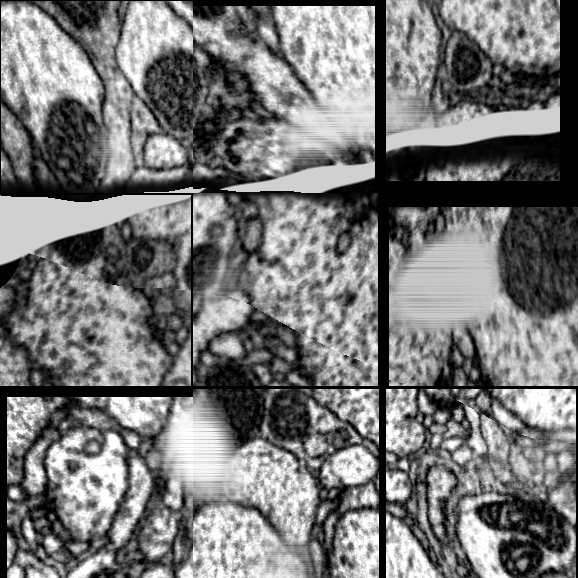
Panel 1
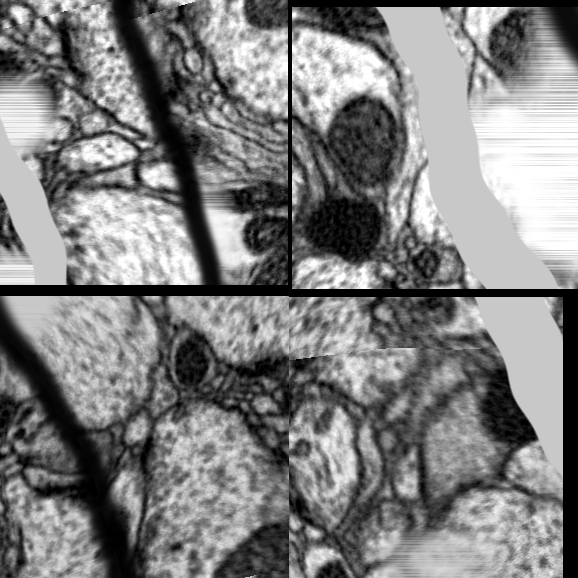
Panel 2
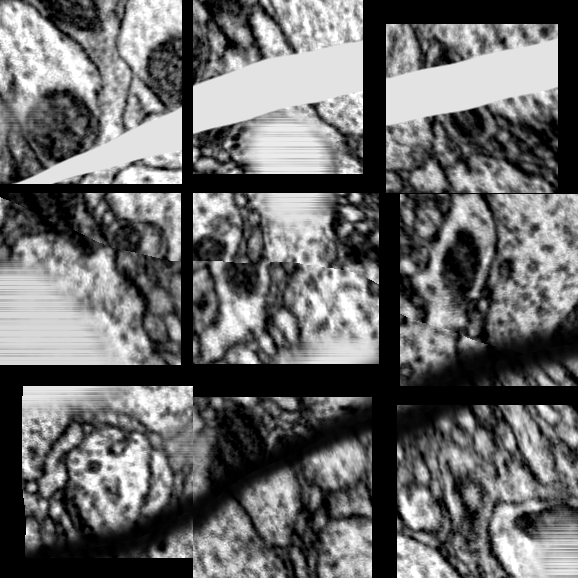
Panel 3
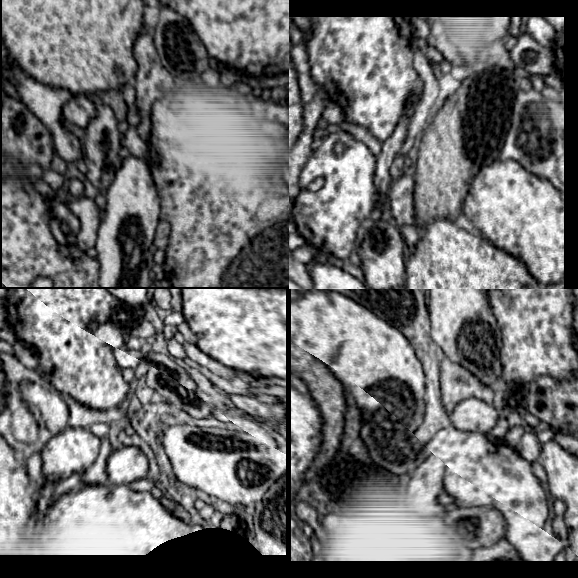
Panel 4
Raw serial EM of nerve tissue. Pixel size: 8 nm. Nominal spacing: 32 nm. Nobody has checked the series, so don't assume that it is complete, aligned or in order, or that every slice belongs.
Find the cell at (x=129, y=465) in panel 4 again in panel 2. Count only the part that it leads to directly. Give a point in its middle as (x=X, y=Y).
(x=163, y=176)

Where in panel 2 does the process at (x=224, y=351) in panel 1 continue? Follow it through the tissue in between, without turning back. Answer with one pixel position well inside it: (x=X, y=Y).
(x=1, y=41)

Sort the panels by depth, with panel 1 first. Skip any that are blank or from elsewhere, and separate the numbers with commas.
1, 3, 2, 4

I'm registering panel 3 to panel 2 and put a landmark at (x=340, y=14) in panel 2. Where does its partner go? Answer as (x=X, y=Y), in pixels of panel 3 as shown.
(x=51, y=6)

